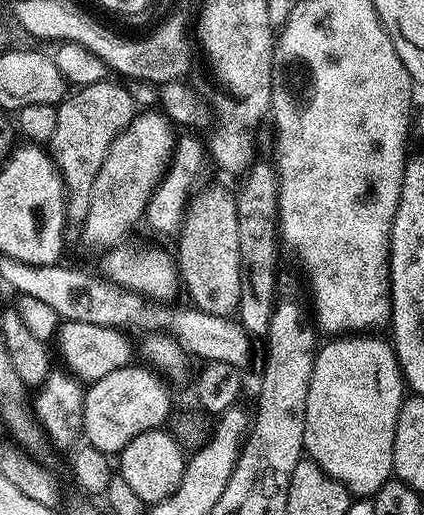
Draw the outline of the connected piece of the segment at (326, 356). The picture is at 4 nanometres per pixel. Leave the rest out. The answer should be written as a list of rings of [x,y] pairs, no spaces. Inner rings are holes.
[[[367,332],[350,336],[335,336],[318,347],[309,396],[305,400],[305,436],[303,450],[329,477],[342,484],[351,496],[375,496],[382,486],[392,481],[393,436],[397,428],[399,410],[405,401],[405,383],[399,369],[398,356],[386,337],[370,338]]]

